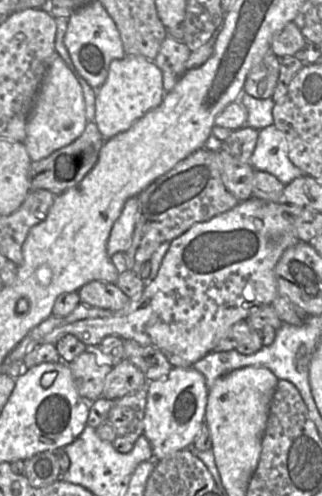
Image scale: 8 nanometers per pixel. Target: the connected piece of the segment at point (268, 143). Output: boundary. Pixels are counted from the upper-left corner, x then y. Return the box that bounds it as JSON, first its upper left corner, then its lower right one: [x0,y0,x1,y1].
[250,124,306,185]

